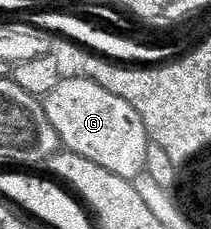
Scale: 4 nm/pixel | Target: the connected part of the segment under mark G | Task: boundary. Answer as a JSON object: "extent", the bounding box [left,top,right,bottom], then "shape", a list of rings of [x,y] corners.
{"extent":[42,75,149,182],"shape":[[[67,75],[42,102],[45,115],[49,115],[49,123],[53,123],[53,131],[57,131],[66,152],[81,155],[89,163],[97,163],[97,167],[105,167],[105,171],[113,171],[113,175],[121,175],[130,182],[146,170],[149,138],[145,123],[113,91],[105,91],[105,87],[84,77]]]}

